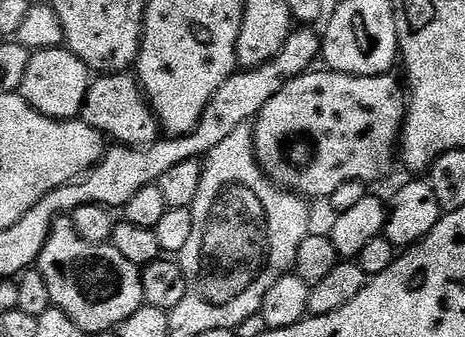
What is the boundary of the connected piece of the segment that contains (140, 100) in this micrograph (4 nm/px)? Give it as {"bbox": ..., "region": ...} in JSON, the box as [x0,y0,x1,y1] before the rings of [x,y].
{"bbox":[81,71,161,149],"region":[[[127,71],[99,75],[92,80],[87,91],[87,102],[83,104],[81,120],[102,133],[104,138],[129,145],[133,149],[146,149],[161,137],[161,126],[151,112],[151,106],[138,80]]]}

